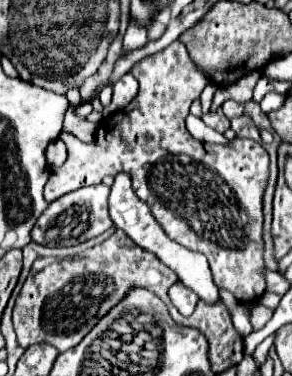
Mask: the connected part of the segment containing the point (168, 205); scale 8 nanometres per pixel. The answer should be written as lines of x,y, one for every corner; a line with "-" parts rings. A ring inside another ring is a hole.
173,42
167,50
153,54
139,64
133,66
131,74
139,80
137,98
123,110
117,110
99,122
95,132
95,140
91,144
83,144
79,138
71,134
61,134
61,140
67,144
69,156
65,164
49,176
45,186
45,200
53,202
67,192
79,190
83,186
93,186
109,176
109,170
127,172
133,180
135,194
151,206
151,214
163,228
163,232
179,242
185,248
199,250
207,256
213,280
219,288
227,288
241,302
257,302
265,292
263,270
263,214
261,214
261,198
267,184
269,174
269,156
263,146
255,140
235,138
229,144
207,144
195,140
187,128
185,118
195,100
199,100
203,88
211,82
201,68
189,58
185,46
181,42

